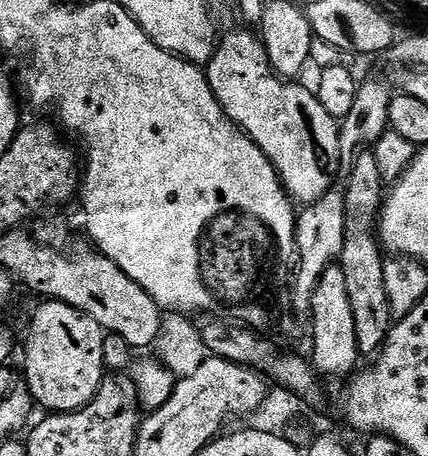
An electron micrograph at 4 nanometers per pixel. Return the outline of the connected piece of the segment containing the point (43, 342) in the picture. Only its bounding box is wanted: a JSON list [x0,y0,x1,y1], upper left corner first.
[24,301,108,414]

